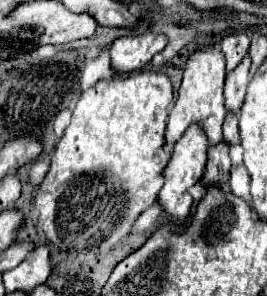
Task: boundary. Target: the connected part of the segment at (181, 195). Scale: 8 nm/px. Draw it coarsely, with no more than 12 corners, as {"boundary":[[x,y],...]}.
{"boundary":[[190,125],[164,171],[160,205],[176,219],[192,207],[208,139]]}

